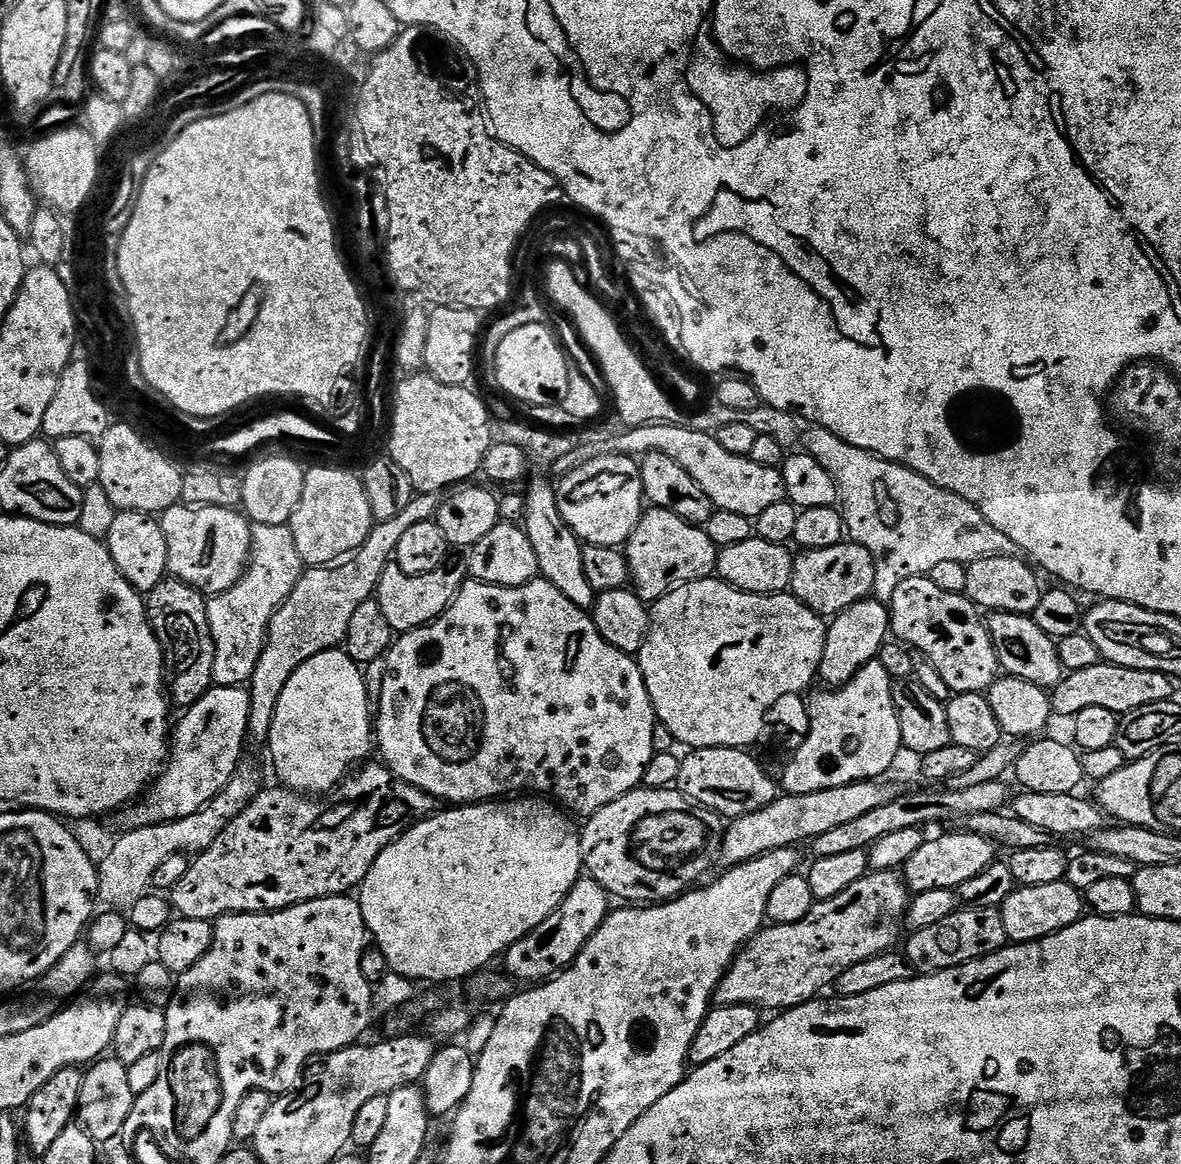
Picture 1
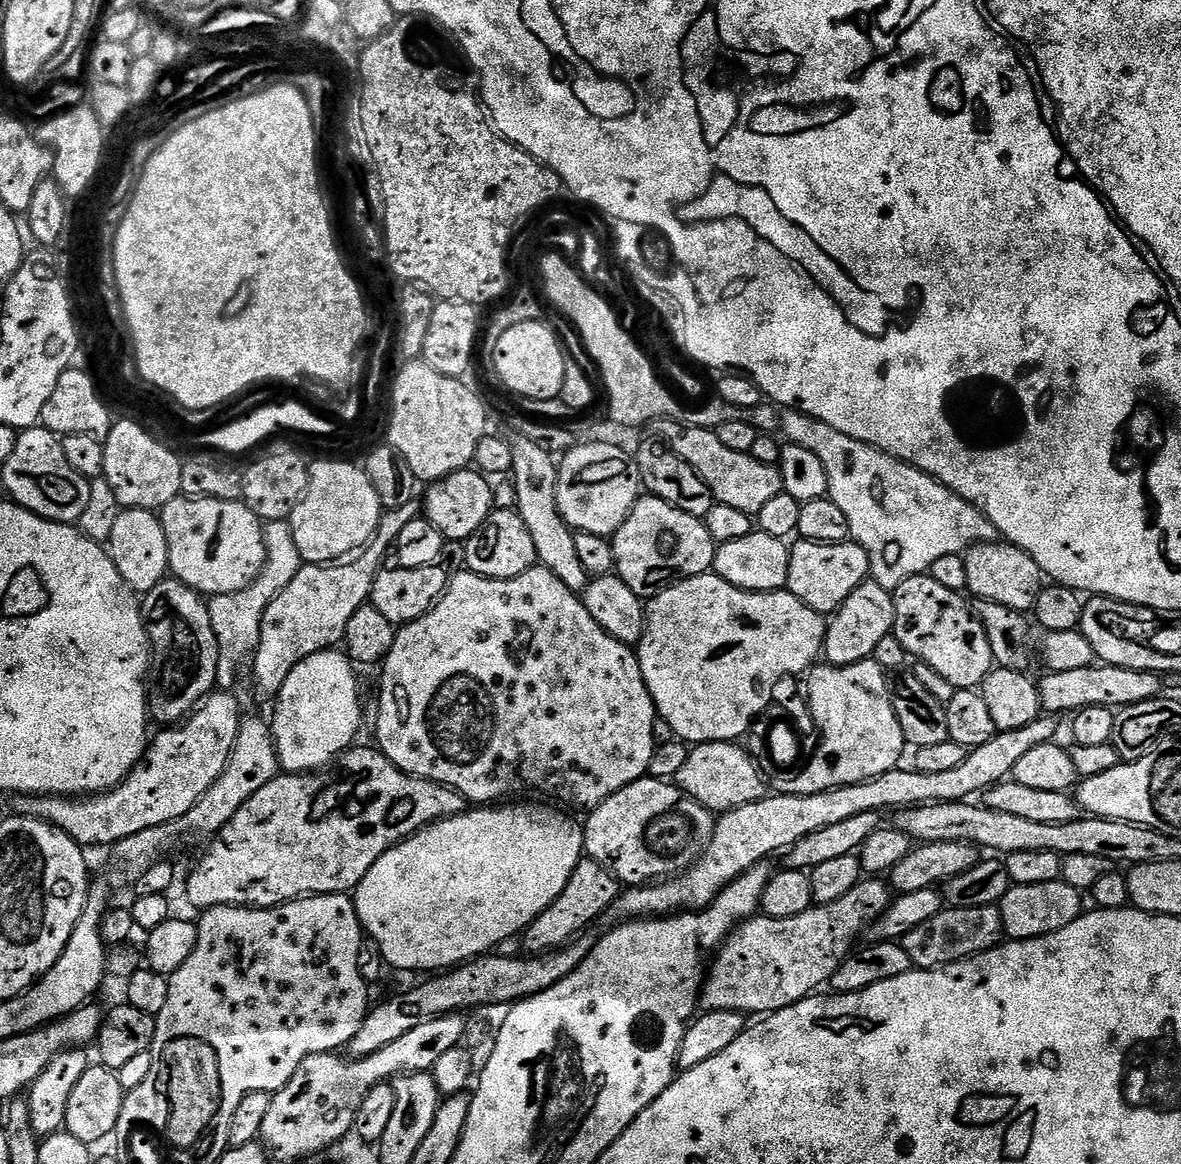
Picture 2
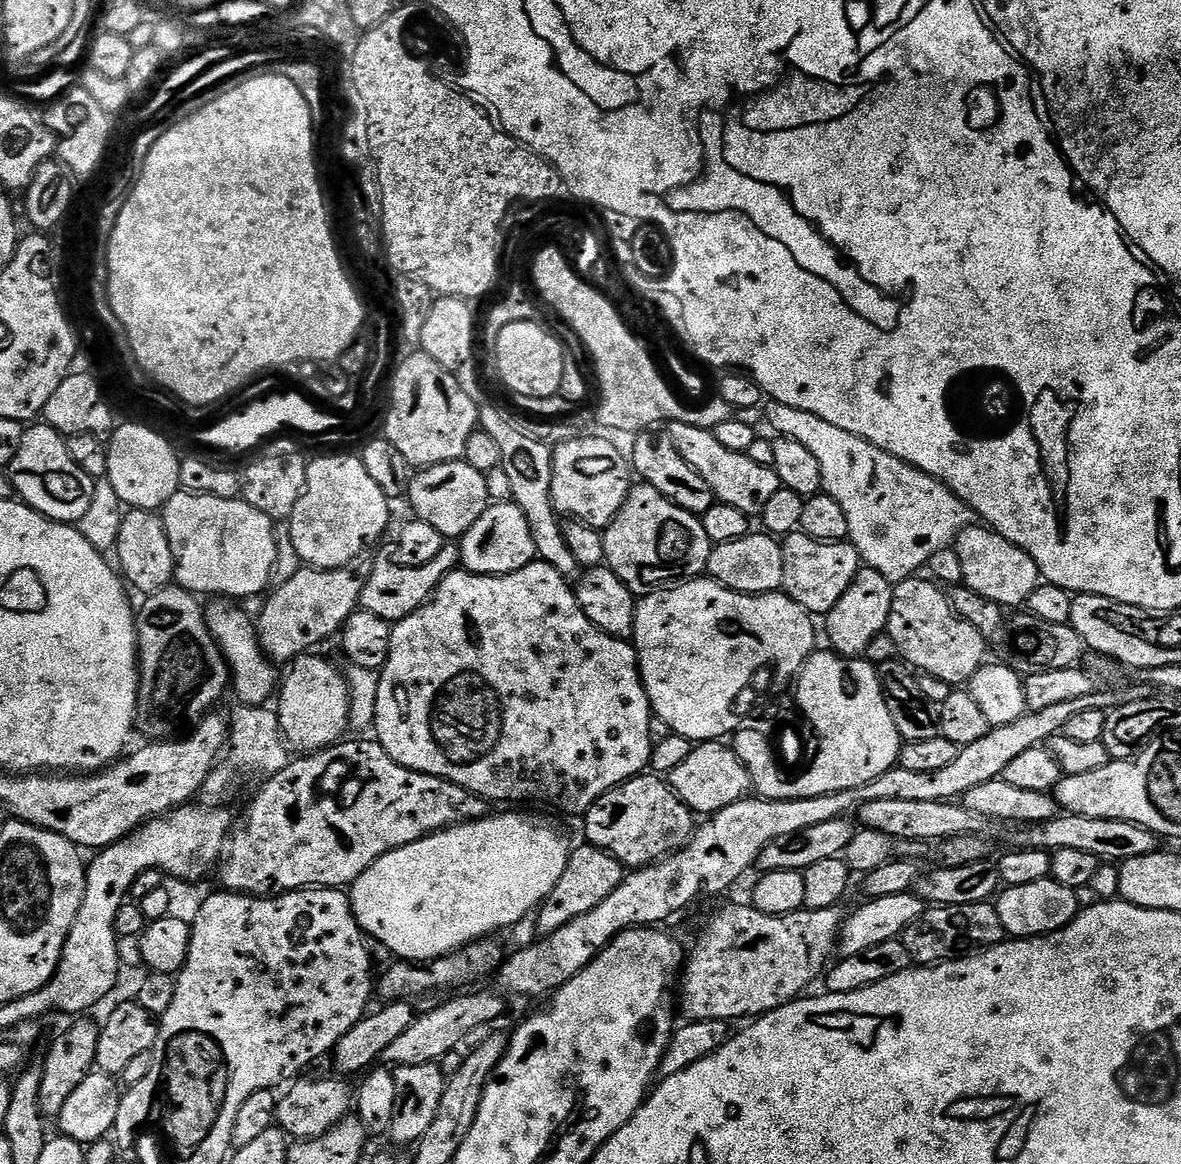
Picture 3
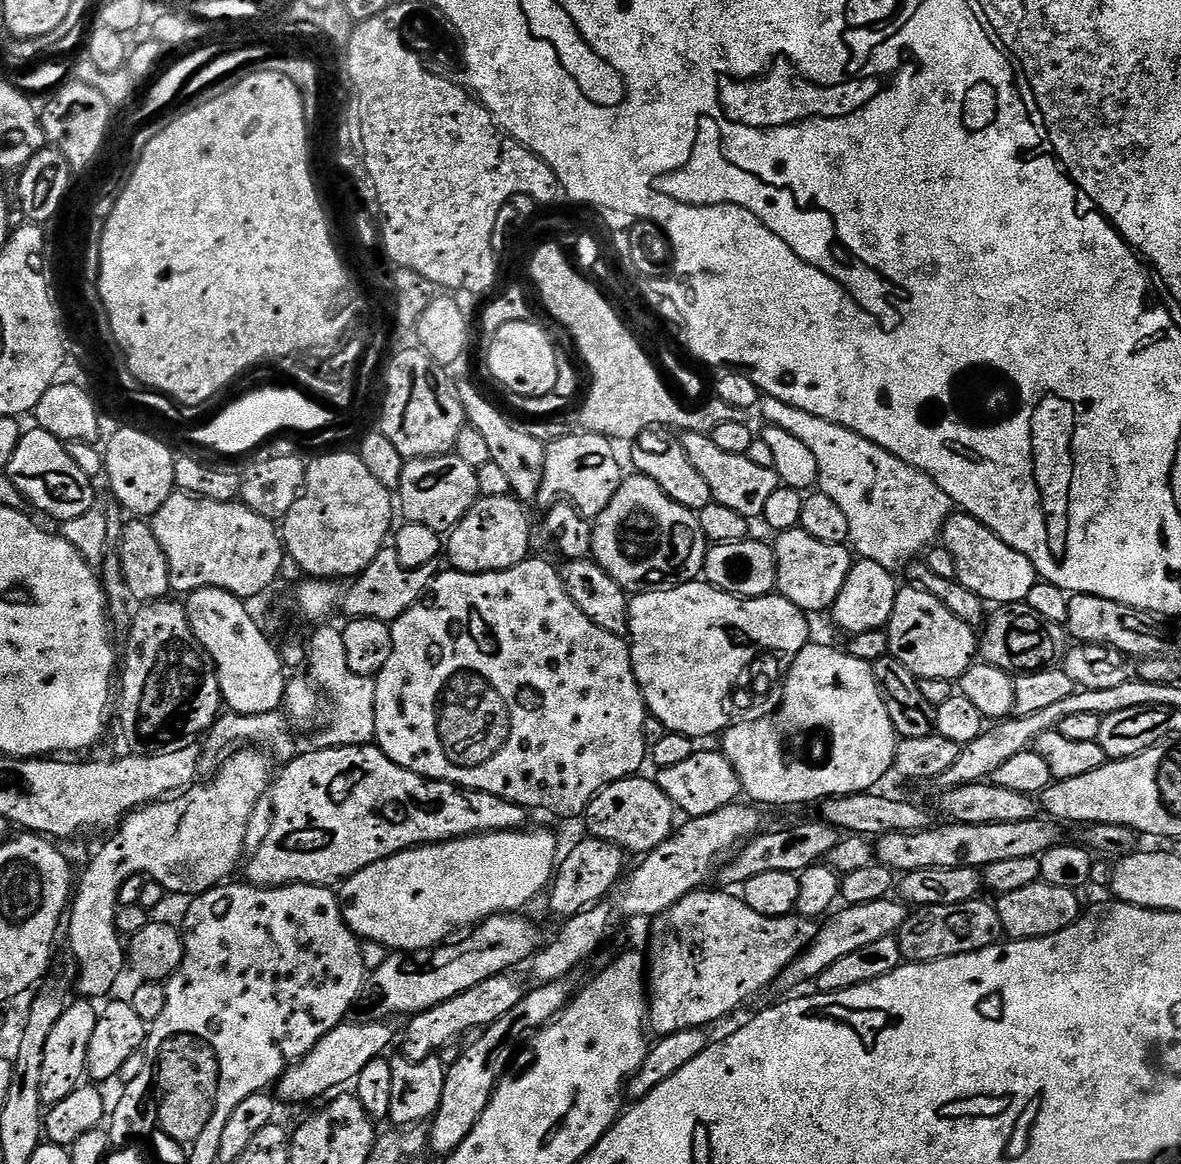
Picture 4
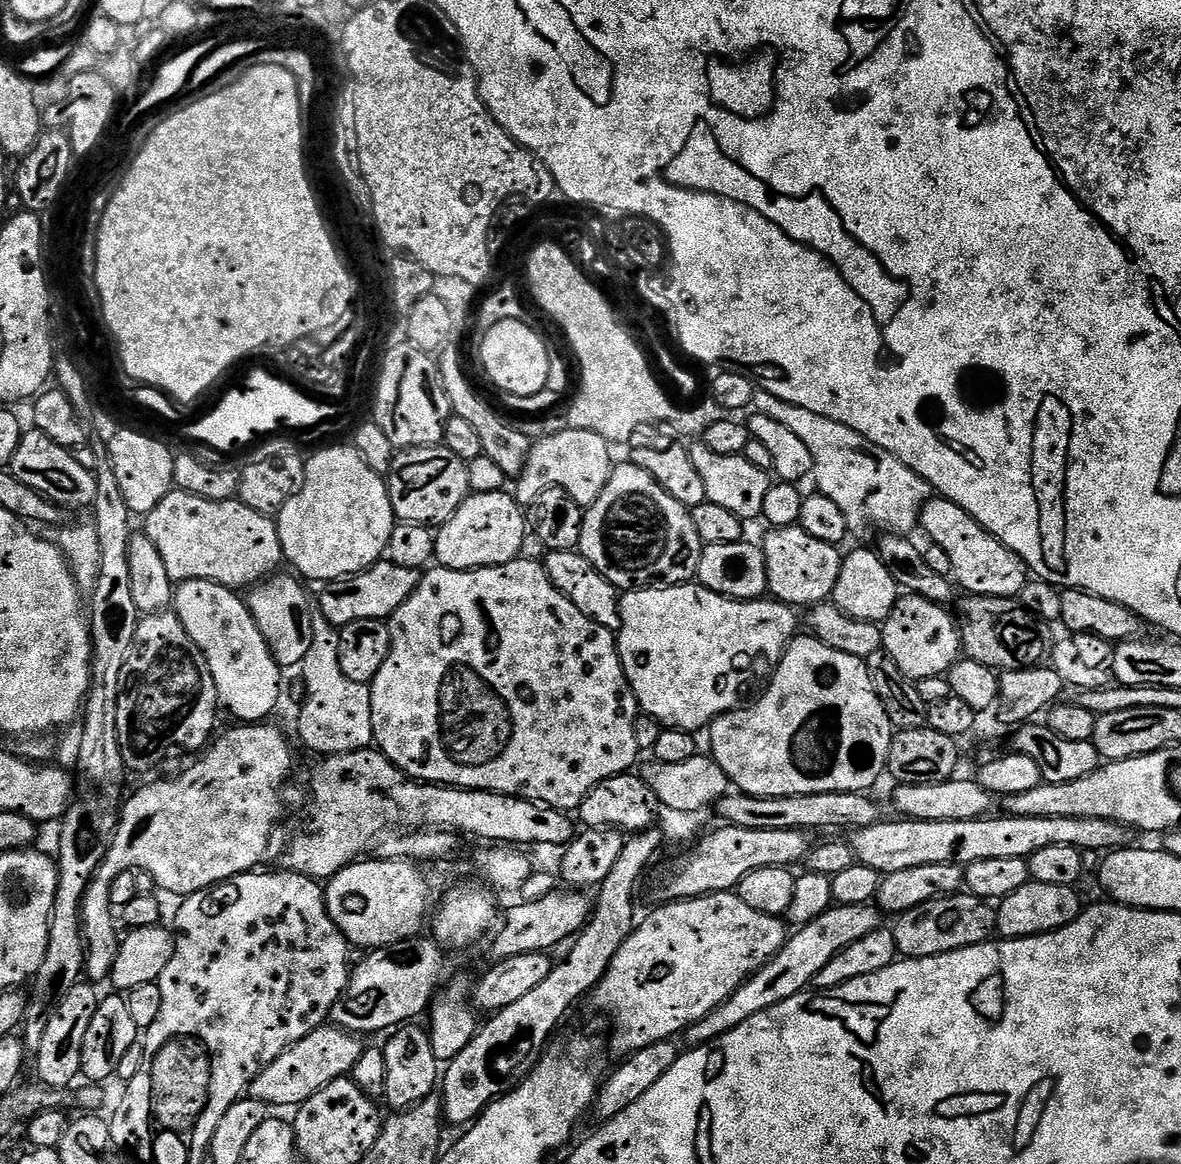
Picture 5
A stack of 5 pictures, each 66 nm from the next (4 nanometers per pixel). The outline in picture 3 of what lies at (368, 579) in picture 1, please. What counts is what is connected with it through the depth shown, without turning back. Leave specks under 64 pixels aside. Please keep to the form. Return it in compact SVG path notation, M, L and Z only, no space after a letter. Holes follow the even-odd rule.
M301 567L290 582L271 589L272 597L264 604L260 617L256 616L256 637L267 659L284 666L298 656L311 653L323 640L337 635L353 612L360 608L360 595L365 577L346 568Z

